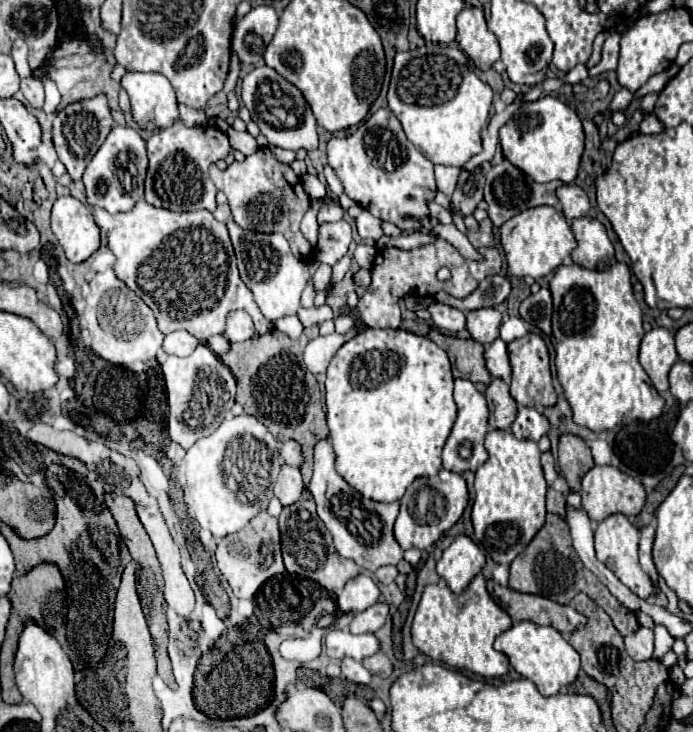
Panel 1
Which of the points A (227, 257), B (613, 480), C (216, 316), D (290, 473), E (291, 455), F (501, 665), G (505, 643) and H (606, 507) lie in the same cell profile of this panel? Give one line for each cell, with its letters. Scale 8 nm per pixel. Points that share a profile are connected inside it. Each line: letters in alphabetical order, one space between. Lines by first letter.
A C
B H
D
E
F
G

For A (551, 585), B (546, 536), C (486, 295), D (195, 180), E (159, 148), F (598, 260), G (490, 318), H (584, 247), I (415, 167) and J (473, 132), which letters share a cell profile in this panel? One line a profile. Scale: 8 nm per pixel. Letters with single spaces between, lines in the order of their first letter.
A B
C
D E
F H
G
I
J

